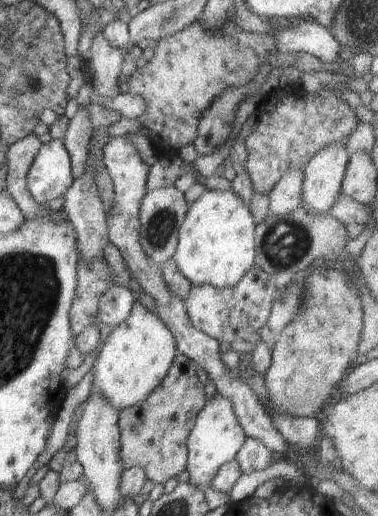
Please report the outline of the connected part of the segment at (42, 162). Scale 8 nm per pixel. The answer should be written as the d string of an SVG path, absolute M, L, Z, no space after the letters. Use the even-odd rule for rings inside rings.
M63 140L41 144L27 173L27 186L37 204L62 197L73 182L70 154Z

